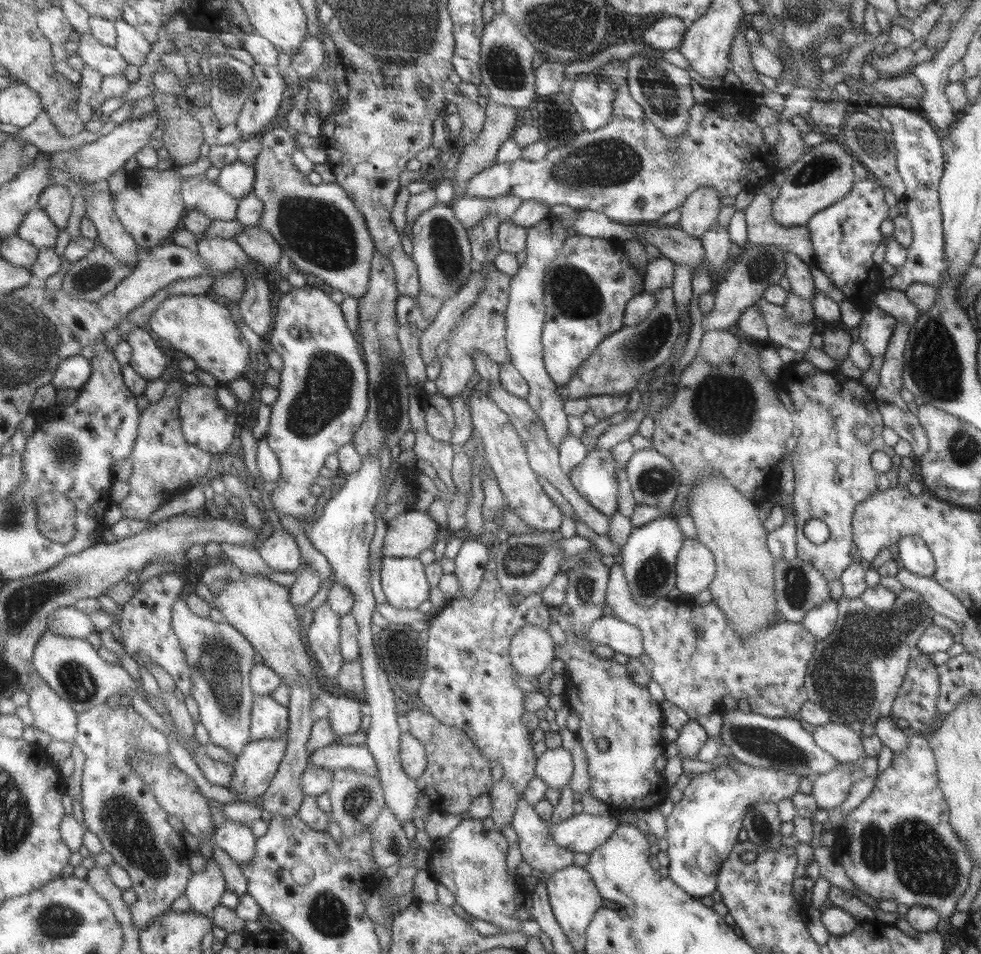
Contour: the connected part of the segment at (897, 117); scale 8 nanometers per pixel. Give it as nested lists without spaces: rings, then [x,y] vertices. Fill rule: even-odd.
[[[880,107],[881,115],[891,127],[892,140],[895,146],[896,170],[904,183],[906,193],[903,203],[907,207],[904,213],[909,219],[912,240],[906,257],[895,273],[882,280],[883,288],[893,288],[902,292],[914,282],[930,284],[937,288],[946,275],[942,261],[943,232],[942,216],[938,199],[938,184],[943,173],[945,160],[940,144],[940,137],[918,110],[896,107]]]

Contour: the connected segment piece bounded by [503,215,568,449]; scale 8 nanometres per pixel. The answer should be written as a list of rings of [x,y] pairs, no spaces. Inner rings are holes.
[[[550,215],[540,220],[535,226],[526,228],[527,257],[518,265],[515,276],[510,278],[508,303],[504,312],[506,331],[504,341],[509,353],[509,360],[517,369],[527,385],[525,400],[530,409],[542,420],[550,445],[558,448],[567,430],[567,414],[564,411],[564,400],[558,395],[557,386],[549,378],[543,362],[541,333],[545,322],[545,303],[543,302],[543,277],[546,266],[561,253],[563,241],[567,238],[561,219]]]

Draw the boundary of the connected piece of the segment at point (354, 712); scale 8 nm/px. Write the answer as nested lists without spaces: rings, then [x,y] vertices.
[[[339,698],[337,706],[329,716],[329,724],[337,736],[357,735],[360,732],[359,724],[365,711],[357,700]]]

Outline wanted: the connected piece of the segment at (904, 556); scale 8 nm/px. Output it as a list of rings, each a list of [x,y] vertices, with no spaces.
[[[905,535],[896,542],[900,567],[917,576],[933,576],[934,558],[922,538]]]

